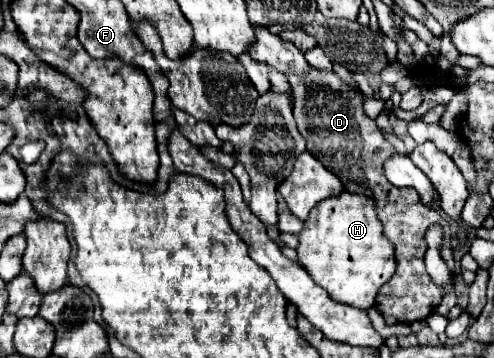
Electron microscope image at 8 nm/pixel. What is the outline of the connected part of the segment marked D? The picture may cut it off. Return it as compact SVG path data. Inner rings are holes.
M288 76L294 92L294 118L298 120L298 130L308 132L310 152L334 172L348 192L366 194L376 200L376 212L384 226L384 236L394 244L396 272L380 288L376 298L376 310L382 316L394 316L398 322L412 324L424 320L434 312L444 296L444 290L432 282L424 268L426 240L424 234L430 226L438 224L450 230L450 222L444 214L420 204L420 194L414 188L396 188L388 184L382 164L394 154L394 148L380 134L374 120L370 120L362 110L362 98L356 90L346 86L340 78L316 78L316 82L306 82L304 78Z

